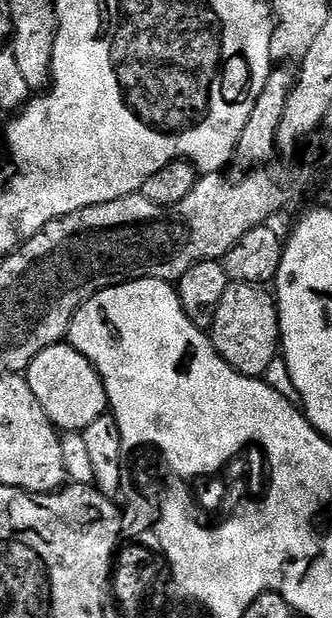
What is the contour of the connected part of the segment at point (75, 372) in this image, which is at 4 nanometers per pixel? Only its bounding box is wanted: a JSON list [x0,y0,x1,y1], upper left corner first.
[25,343,108,432]

